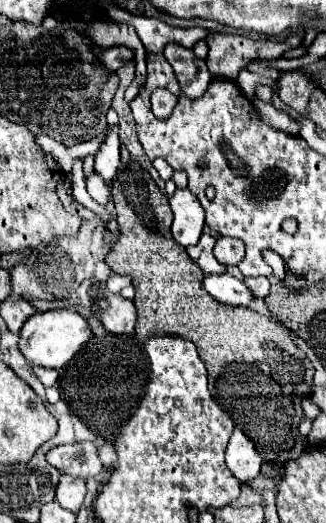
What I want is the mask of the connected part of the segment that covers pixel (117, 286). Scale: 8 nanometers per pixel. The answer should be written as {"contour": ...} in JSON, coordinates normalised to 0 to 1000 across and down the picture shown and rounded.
{"contour":[[[353,522],[337,524],[337,532],[331,532],[331,551],[344,554],[344,558],[368,558],[387,547],[399,547],[405,543],[405,532],[399,528],[368,528]]]}

